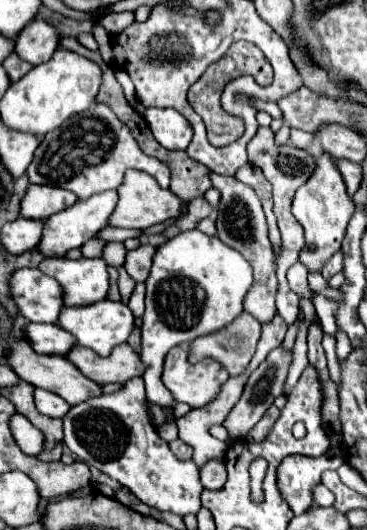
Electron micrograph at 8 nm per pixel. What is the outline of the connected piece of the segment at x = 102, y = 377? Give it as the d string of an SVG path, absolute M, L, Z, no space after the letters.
M128 344L116 346L108 358L96 356L96 352L90 348L76 346L70 350L68 360L72 360L72 364L96 384L124 384L130 378L144 374L144 362L140 360L140 354L134 352Z

